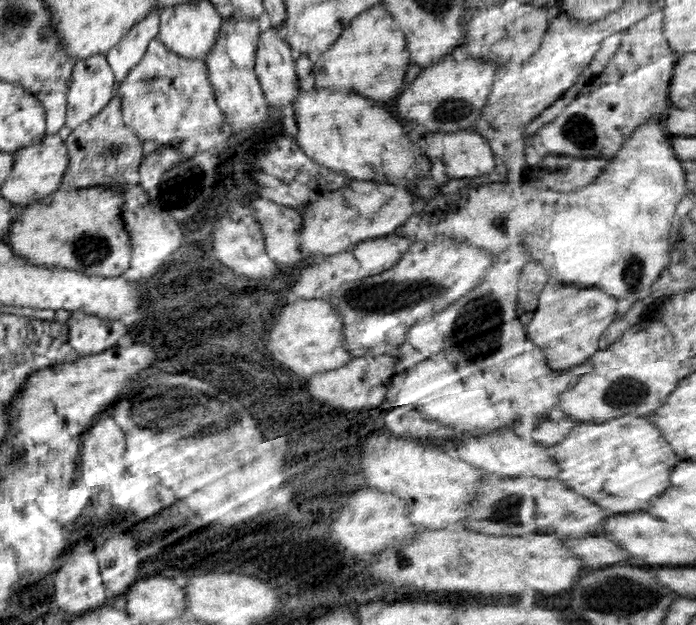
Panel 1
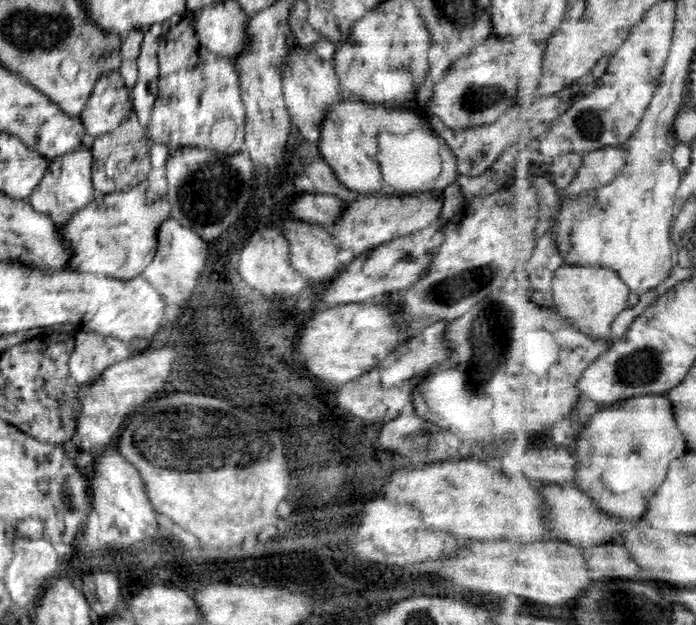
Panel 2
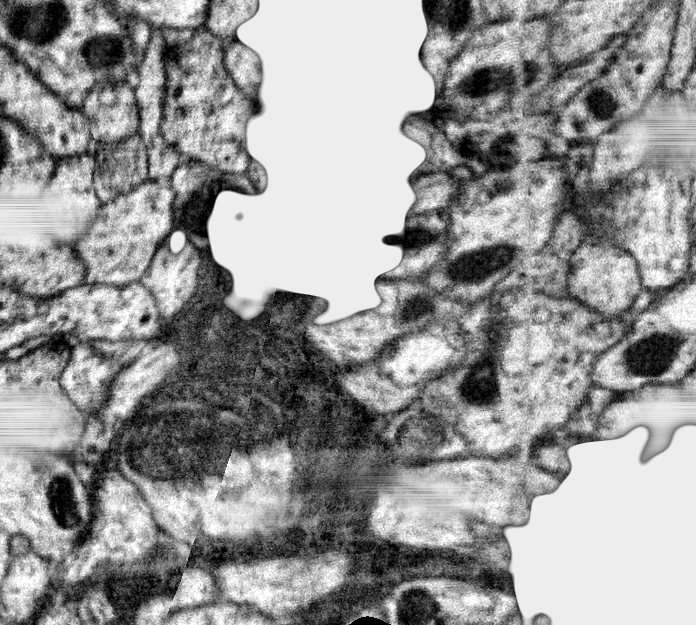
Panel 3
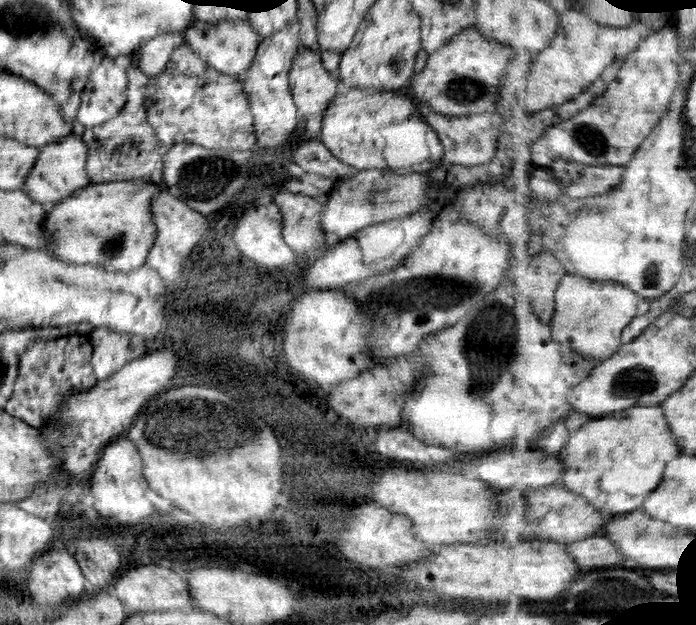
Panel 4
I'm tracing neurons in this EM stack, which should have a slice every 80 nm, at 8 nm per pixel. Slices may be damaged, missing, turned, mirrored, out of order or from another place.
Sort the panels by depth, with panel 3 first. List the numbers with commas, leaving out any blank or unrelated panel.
3, 2, 4, 1

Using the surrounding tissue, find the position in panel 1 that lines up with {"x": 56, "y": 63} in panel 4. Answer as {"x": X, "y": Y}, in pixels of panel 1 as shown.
{"x": 47, "y": 64}

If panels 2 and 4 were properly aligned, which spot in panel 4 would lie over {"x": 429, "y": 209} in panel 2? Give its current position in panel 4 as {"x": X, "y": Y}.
{"x": 422, "y": 193}

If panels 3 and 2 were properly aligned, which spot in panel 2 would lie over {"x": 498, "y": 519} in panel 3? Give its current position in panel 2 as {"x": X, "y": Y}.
{"x": 490, "y": 533}

